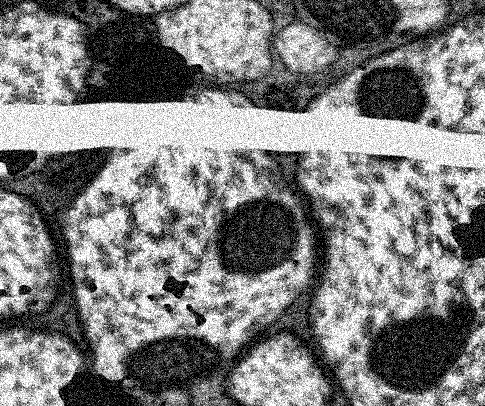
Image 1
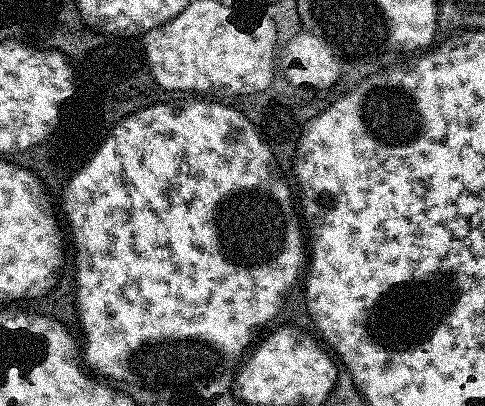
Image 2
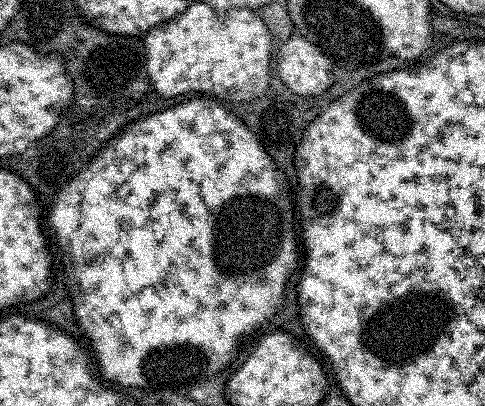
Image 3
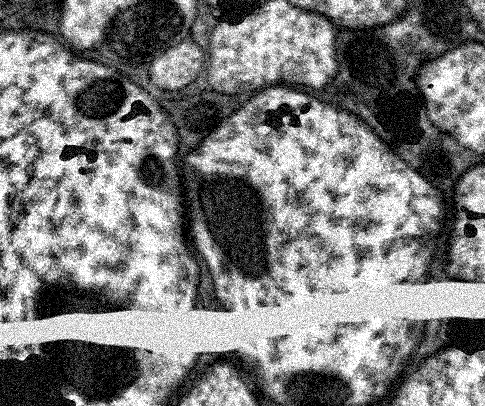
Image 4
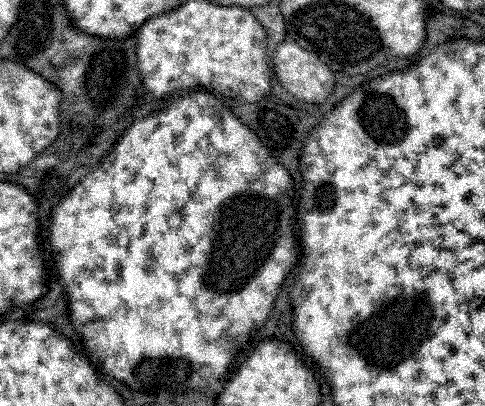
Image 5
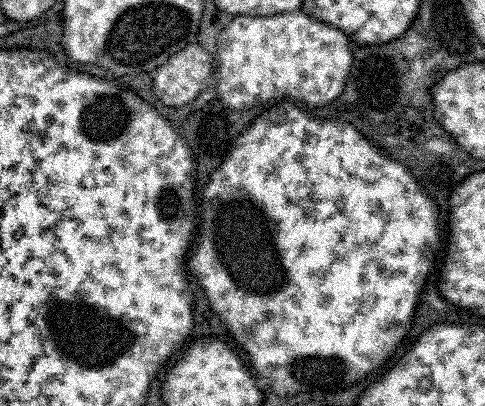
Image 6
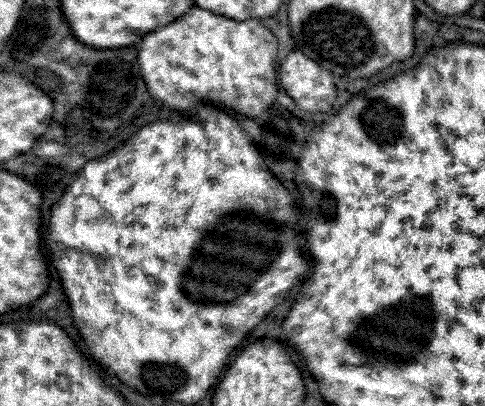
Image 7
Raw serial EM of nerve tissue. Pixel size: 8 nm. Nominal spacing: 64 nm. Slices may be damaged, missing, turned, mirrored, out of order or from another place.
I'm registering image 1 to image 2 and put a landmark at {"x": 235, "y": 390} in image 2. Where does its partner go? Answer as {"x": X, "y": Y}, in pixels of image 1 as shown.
{"x": 225, "y": 391}

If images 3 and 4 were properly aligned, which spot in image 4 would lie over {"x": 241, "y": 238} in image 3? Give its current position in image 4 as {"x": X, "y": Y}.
{"x": 239, "y": 224}

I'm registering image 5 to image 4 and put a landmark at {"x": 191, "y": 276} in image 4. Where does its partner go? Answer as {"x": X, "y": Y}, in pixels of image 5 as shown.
{"x": 301, "y": 294}

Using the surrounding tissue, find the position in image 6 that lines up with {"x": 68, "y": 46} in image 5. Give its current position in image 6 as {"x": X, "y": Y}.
{"x": 413, "y": 44}

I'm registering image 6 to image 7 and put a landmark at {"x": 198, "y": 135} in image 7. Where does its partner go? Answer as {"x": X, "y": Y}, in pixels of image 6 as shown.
{"x": 295, "y": 135}

